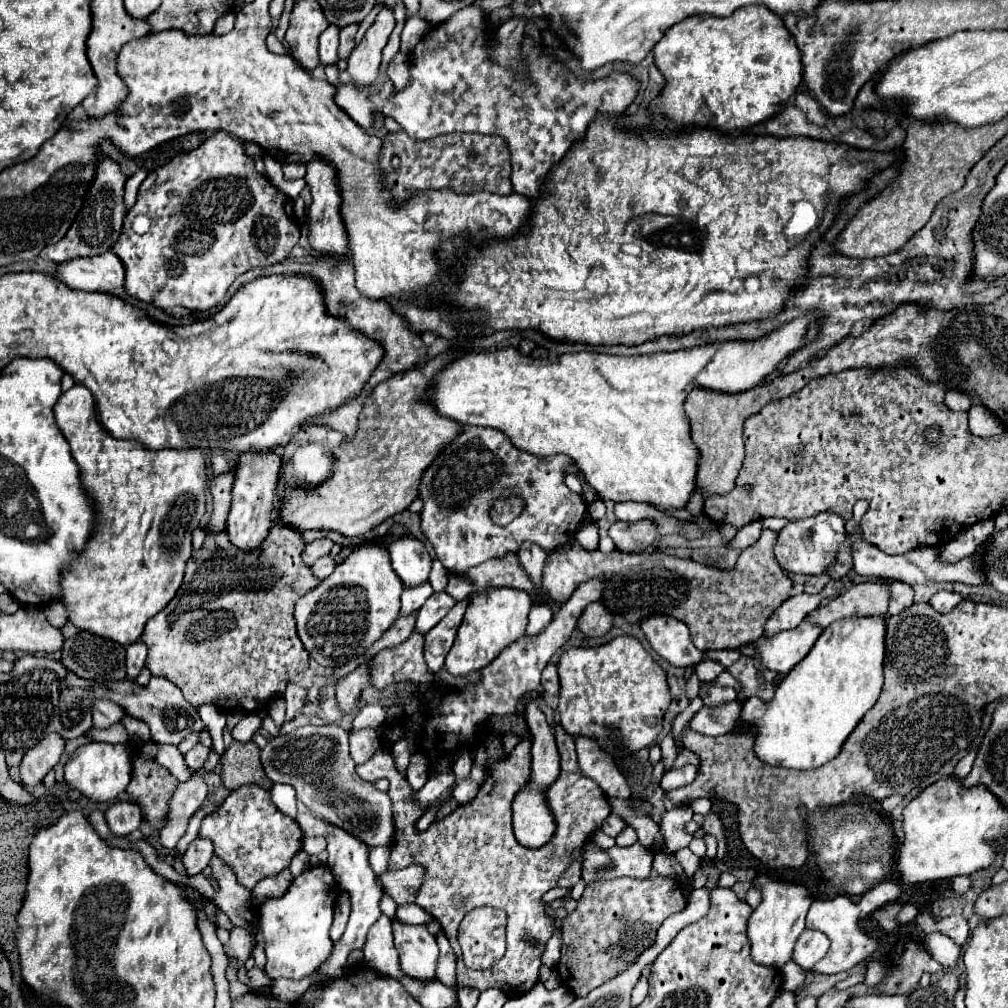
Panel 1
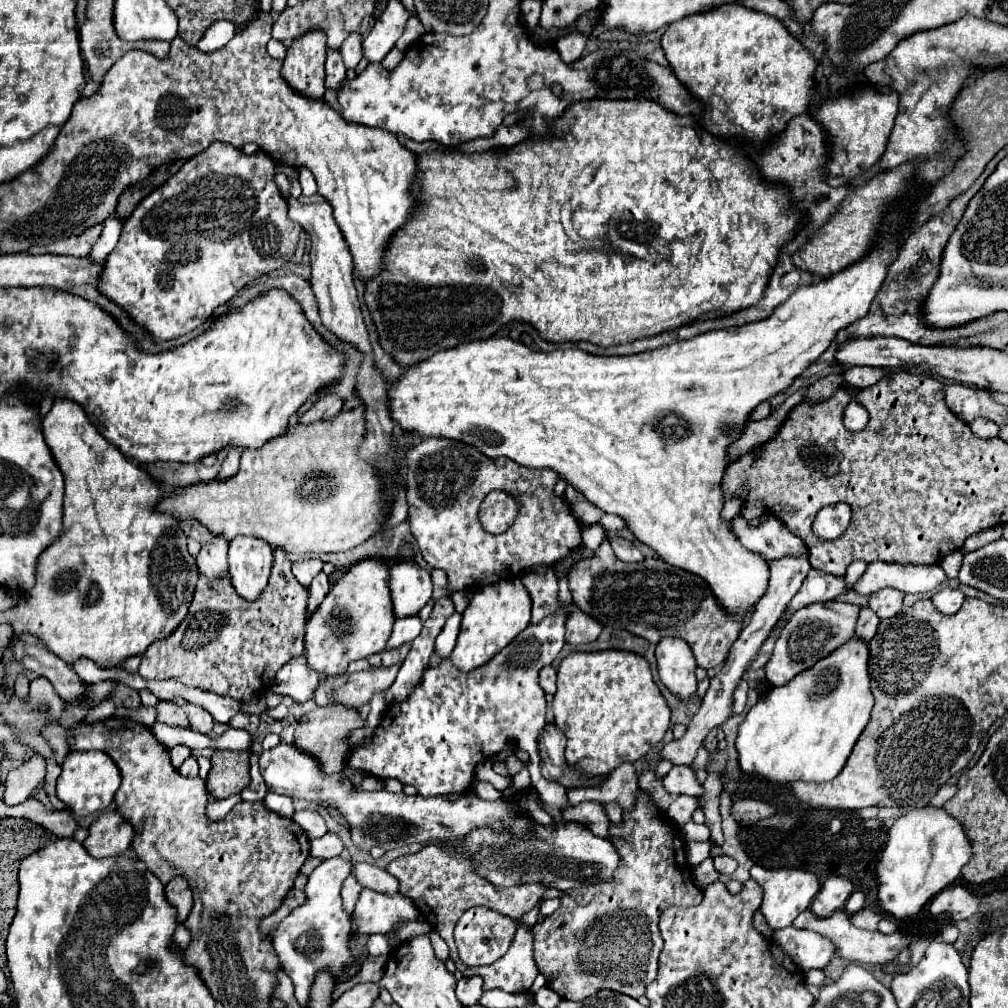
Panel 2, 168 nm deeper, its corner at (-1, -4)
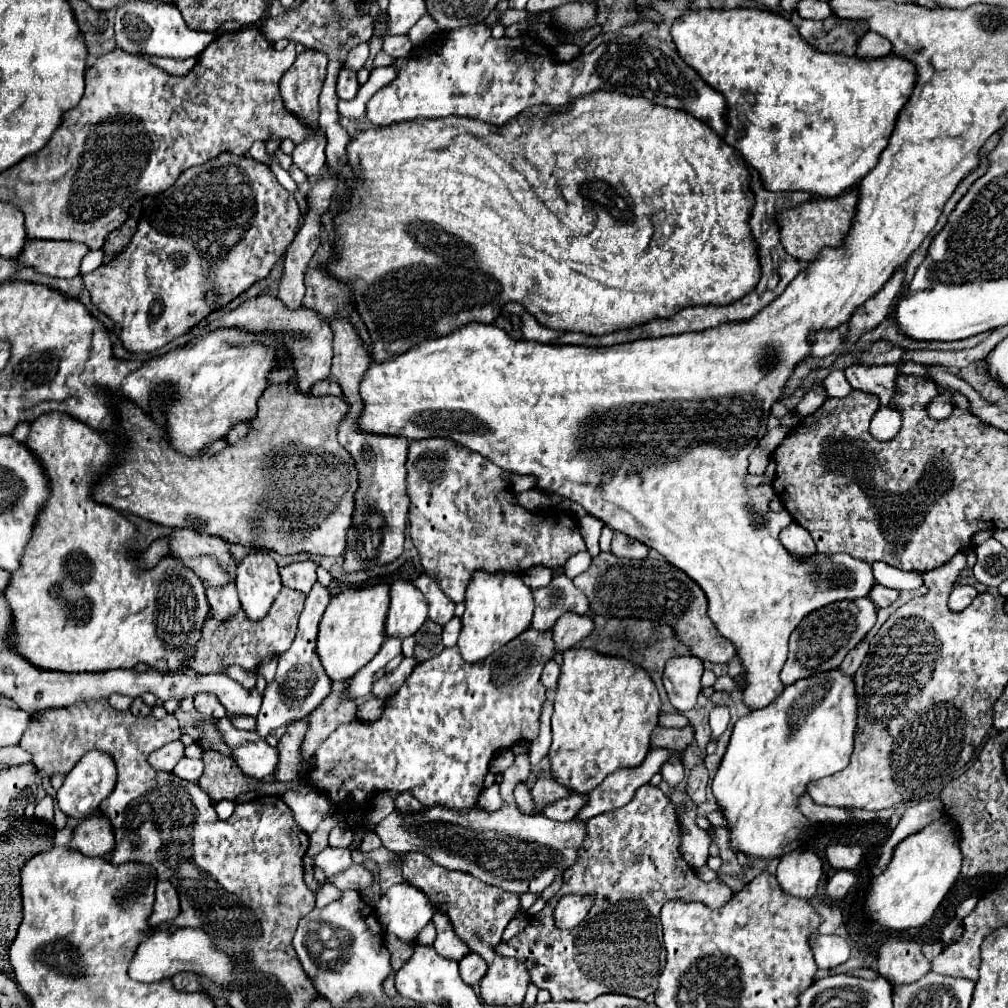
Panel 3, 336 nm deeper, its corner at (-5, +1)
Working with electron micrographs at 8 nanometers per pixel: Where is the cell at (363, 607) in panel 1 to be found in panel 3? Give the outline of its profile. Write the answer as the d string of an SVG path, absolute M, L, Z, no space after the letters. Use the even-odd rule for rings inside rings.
M375 585L365 589L343 589L337 597L331 599L321 625L317 639L317 653L321 665L331 681L351 679L363 665L367 665L381 645L385 643L385 613L389 609L389 587Z

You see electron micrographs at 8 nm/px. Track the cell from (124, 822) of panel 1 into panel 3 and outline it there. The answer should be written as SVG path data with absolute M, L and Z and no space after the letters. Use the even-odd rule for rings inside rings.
M93 815L73 829L73 837L67 843L67 849L79 851L83 855L107 857L113 851L113 845L115 837L111 823L103 815Z

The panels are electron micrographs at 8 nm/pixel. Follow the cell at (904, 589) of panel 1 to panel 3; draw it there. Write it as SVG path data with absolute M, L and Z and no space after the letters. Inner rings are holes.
M873 585L869 597L871 597L871 601L875 603L875 607L881 609L881 607L889 607L893 601L897 601L899 591L897 591L897 589L883 587L883 585Z

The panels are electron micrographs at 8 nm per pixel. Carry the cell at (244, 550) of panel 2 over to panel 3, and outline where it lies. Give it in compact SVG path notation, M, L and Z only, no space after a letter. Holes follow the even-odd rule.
M267 553L247 555L237 567L237 593L249 621L261 621L283 589L277 563Z

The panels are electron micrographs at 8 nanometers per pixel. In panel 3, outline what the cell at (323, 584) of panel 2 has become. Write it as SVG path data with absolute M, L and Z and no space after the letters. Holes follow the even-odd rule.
M315 583L311 593L305 599L305 609L299 617L295 641L289 647L289 651L285 651L279 657L279 667L277 667L275 679L271 683L267 683L267 687L263 691L263 705L257 715L257 733L261 737L267 737L271 731L275 731L281 725L289 725L293 721L309 717L313 713L313 709L317 709L317 705L321 705L321 701L331 693L331 679L323 671L323 665L317 657L317 649L315 649L319 621L327 609L327 605L329 605L327 587Z

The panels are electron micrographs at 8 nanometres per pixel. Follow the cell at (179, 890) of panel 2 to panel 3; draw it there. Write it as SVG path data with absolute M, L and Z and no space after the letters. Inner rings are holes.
M159 881L155 887L155 905L149 925L171 923L179 915L179 897L169 881Z

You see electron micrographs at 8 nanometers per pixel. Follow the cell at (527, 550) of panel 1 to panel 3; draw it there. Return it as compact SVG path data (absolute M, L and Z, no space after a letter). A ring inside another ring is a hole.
M555 575L551 583L535 593L535 615L531 627L537 631L547 631L555 625L555 621L565 613L587 615L589 601L585 593L581 593L573 581L565 575Z

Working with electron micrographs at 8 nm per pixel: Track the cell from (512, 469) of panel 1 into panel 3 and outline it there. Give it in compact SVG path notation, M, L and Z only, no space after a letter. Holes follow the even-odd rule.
M449 439L409 441L407 495L411 499L409 533L419 551L423 573L429 573L453 603L463 601L465 587L475 571L509 571L521 575L533 565L559 569L571 555L585 551L585 541L571 517L545 519L519 507L507 481L501 477L501 467Z

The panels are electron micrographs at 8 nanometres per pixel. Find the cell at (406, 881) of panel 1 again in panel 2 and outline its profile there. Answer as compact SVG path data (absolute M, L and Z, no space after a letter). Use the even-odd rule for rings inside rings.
M369 862L355 864L353 872L355 872L355 876L357 876L357 880L363 888L371 888L371 890L377 890L377 892L387 894L387 896L401 894L399 884L395 882L395 878L387 870L379 868L375 864L369 864Z

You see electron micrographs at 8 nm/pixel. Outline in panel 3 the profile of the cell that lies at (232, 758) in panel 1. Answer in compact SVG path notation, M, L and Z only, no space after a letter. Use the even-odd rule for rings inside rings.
M203 749L201 759L205 763L205 771L197 783L209 795L213 805L223 799L235 801L237 797L249 791L277 793L273 787L261 785L259 781L247 777L237 765L233 765L231 757L225 757L213 749Z

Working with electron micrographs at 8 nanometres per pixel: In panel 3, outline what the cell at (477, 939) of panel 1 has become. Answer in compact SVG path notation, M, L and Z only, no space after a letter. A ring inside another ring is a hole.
M639 787L635 797L625 807L601 813L587 821L587 839L577 853L577 861L565 869L561 891L547 901L543 911L529 919L527 927L519 935L515 935L509 943L499 943L495 953L521 961L529 969L531 983L537 985L537 989L547 989L551 1001L591 1001L603 993L621 993L645 999L657 991L659 975L665 967L665 945L659 921L661 907L671 899L681 899L689 903L699 901L707 907L719 909L733 895L733 891L721 879L711 883L701 881L693 867L689 867L681 857L679 843L681 829L669 797L663 795L659 787ZM567 893L597 893L597 903L581 925L569 931L561 931L553 921L553 909L561 895Z

